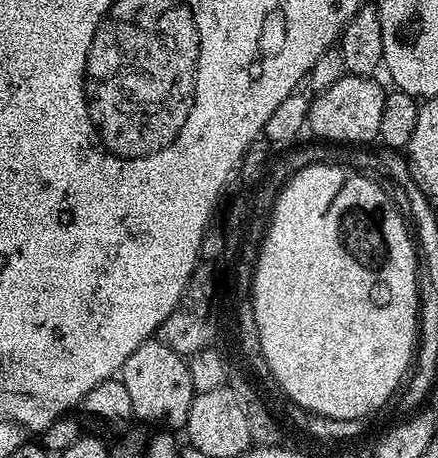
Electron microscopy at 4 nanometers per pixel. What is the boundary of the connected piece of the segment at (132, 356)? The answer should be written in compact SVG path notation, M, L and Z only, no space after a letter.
M152 337L129 353L129 361L125 361L121 378L133 404L133 416L140 424L156 423L154 426L159 429L186 428L189 409L197 393L193 389L184 356Z

